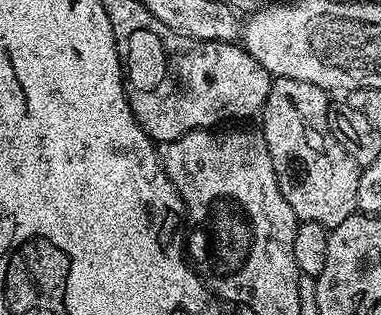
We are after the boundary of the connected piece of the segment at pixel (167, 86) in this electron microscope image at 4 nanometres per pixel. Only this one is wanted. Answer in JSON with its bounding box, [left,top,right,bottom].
[128,39,274,145]

